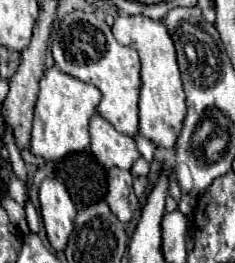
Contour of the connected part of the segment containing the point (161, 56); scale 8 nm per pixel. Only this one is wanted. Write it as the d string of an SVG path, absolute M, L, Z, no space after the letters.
M118 16L112 26L114 38L134 48L142 62L142 92L140 92L140 134L160 148L174 148L186 112L186 96L182 88L176 52L164 22L144 16Z

